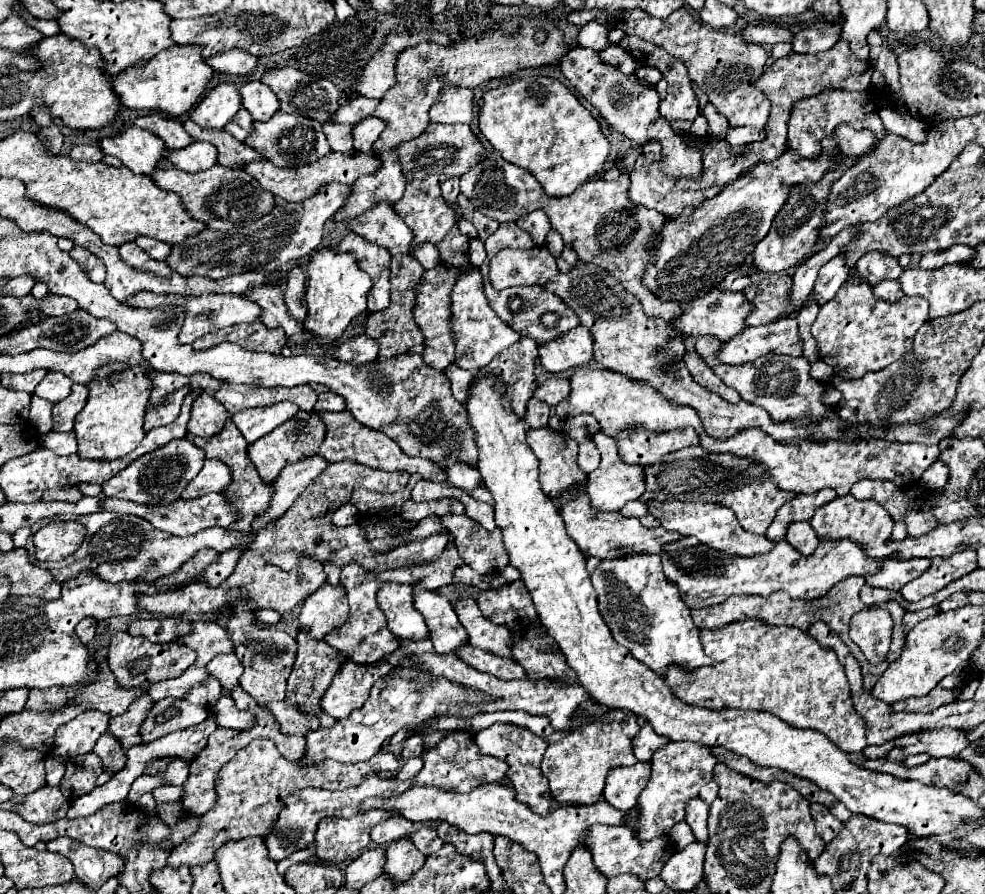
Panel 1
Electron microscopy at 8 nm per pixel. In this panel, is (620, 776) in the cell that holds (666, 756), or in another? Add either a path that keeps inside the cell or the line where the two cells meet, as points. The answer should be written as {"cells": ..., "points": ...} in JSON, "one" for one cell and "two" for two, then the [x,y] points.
{"cells":"two","points":[[637,806],[638,798],[641,796],[641,793],[645,790],[645,787],[649,784],[649,779],[651,778],[652,767],[650,761]]}

